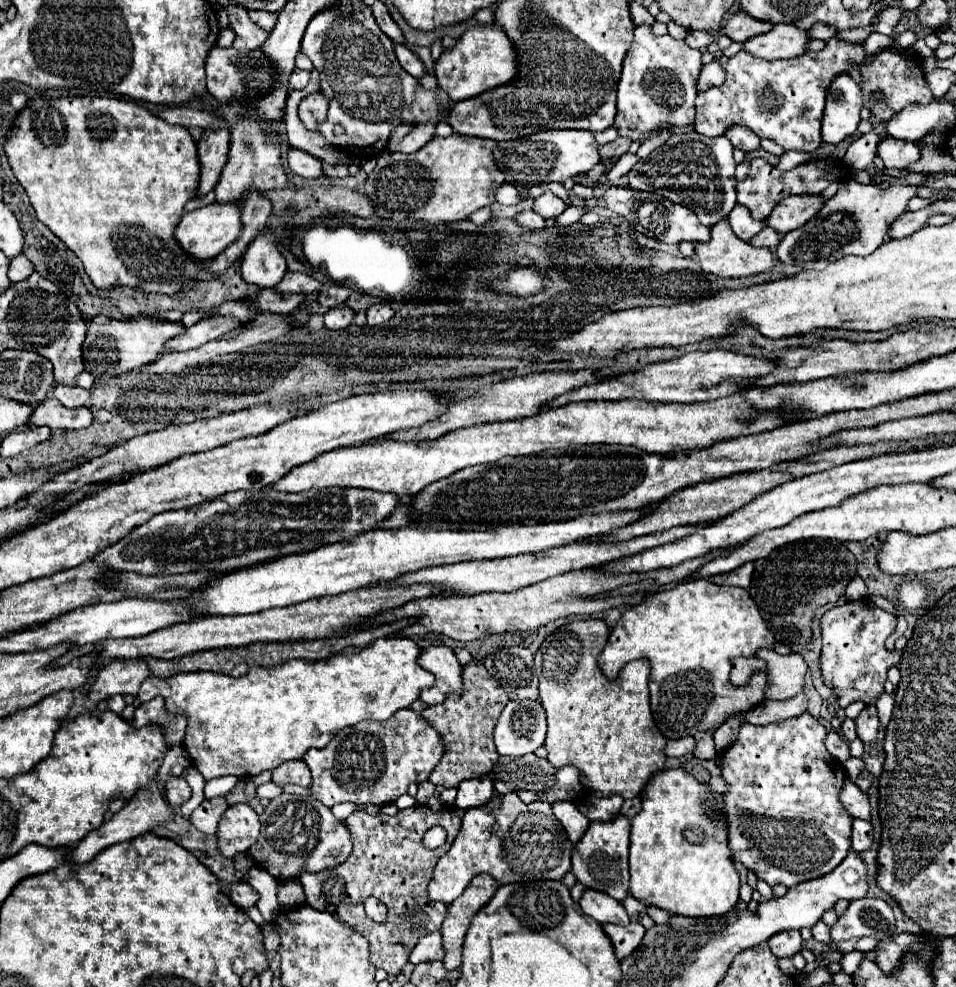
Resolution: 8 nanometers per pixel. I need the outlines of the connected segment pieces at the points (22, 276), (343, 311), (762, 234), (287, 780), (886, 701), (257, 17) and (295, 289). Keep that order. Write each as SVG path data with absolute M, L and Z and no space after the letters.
M20 254L20 256L16 256L16 260L10 262L8 278L10 278L10 282L14 284L14 282L20 282L20 280L26 280L32 272L34 272L32 264L28 262L28 258L26 258L24 254Z
M348 306L332 308L324 314L324 326L328 330L342 330L342 328L348 328L352 324L352 318L354 318L354 312Z
M764 226L764 228L750 240L752 246L764 246L764 248L776 248L778 242L780 242L780 234L778 234L778 232L772 232L772 228L768 228L768 226Z
M288 760L272 772L272 782L278 784L278 786L284 786L284 784L310 786L308 766L304 764L304 760Z
M880 694L878 700L876 700L876 708L878 708L878 718L880 718L880 724L886 726L890 722L890 716L892 716L892 708L894 708L894 696L892 694Z
M250 10L248 14L250 14L250 20L252 20L252 22L260 24L260 26L262 26L264 30L268 30L268 32L274 28L276 18L278 18L276 12L264 12L264 10Z
M286 272L284 280L276 286L276 290L280 292L290 292L290 294L314 294L314 292L320 292L322 286L318 280L314 280L312 276L308 274L300 274L300 272Z

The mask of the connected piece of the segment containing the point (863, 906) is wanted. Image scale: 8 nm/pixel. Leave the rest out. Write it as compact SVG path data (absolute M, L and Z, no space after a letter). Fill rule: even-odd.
M878 898L852 900L848 910L832 926L832 940L850 940L862 936L874 936L876 940L890 940L894 934L892 908Z

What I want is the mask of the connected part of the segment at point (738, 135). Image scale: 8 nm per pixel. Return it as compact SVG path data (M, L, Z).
M744 126L730 128L726 132L726 138L732 142L734 148L738 148L742 152L754 152L754 150L760 148L760 138L758 136L752 136L752 130L748 130Z

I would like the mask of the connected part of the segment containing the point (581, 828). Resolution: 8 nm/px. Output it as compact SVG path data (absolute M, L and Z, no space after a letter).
M554 802L552 812L562 822L564 830L568 832L568 838L572 842L578 842L584 836L590 820L584 814L580 814L580 810L572 802Z

